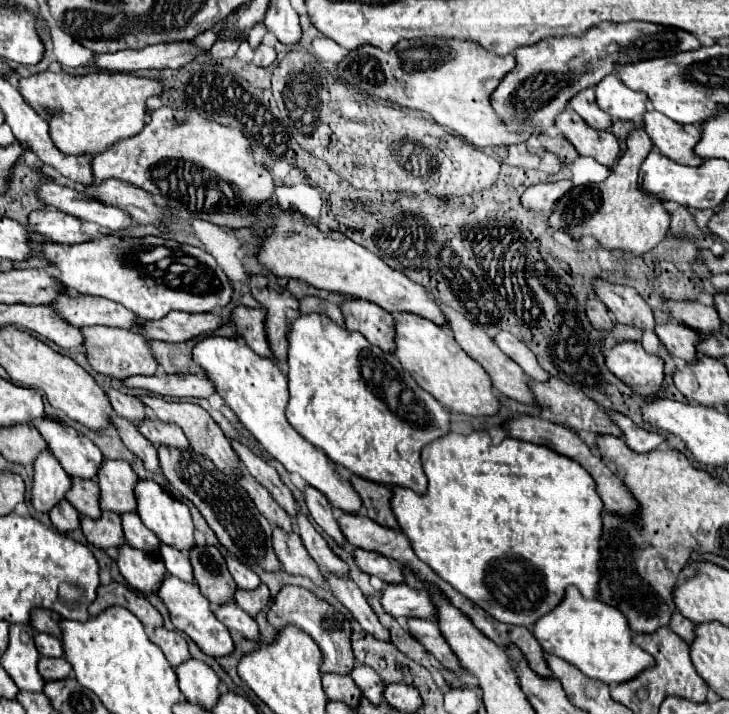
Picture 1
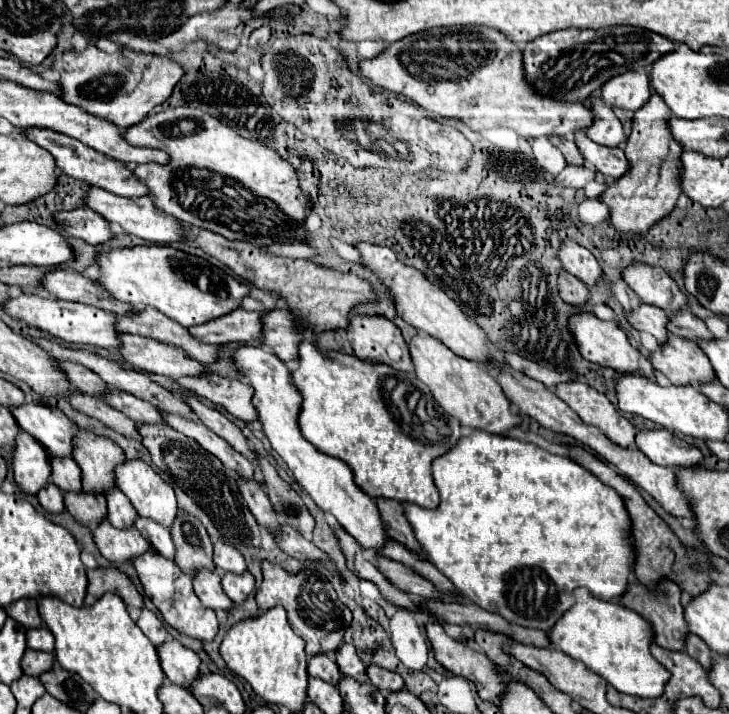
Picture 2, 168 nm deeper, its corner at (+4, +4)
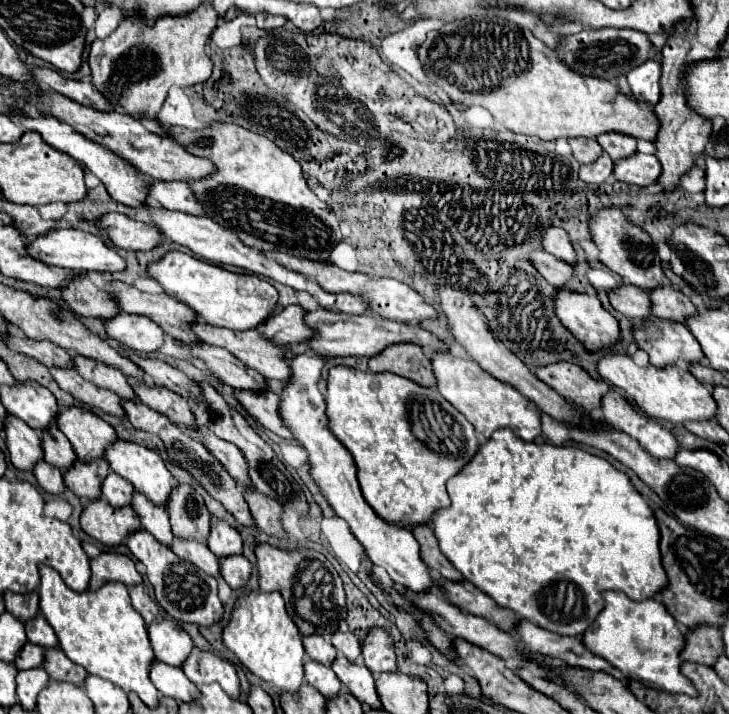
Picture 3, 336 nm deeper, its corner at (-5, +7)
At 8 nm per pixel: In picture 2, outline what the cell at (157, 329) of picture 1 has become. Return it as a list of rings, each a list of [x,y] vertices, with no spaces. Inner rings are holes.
[[[238,307],[220,319],[190,327],[190,333],[202,343],[250,343],[260,337],[262,317],[264,311],[246,311]]]

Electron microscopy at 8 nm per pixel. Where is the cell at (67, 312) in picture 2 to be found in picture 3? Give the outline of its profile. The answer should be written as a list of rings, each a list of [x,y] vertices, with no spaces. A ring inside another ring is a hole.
[[[119,312],[113,318],[101,320],[109,338],[137,352],[155,352],[163,344],[163,330],[145,316]]]

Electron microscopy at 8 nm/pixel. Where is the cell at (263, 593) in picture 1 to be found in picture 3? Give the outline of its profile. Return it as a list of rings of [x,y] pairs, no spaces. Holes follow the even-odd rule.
[[[229,556],[221,560],[221,576],[233,590],[247,586],[251,570],[253,566],[245,556]]]

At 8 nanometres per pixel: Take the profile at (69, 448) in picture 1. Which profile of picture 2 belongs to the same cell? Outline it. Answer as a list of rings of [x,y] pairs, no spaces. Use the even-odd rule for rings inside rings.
[[[32,401],[10,407],[10,411],[16,415],[16,425],[42,443],[50,455],[72,455],[72,435],[78,427],[60,409]]]

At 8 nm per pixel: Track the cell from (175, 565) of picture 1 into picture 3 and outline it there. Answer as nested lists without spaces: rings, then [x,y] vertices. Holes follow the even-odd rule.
[[[135,492],[135,496],[133,496],[133,510],[141,518],[143,528],[147,532],[151,532],[161,544],[165,544],[165,546],[173,544],[175,536],[171,532],[169,514],[167,514],[165,508],[157,508],[155,504],[149,504],[149,500],[145,500],[145,496],[139,496],[139,492]]]

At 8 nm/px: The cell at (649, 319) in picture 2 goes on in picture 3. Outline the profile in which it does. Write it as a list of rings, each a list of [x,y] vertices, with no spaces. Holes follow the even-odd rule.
[[[621,284],[619,288],[609,292],[609,300],[617,312],[631,320],[645,320],[651,316],[653,302],[649,294],[637,286]]]

